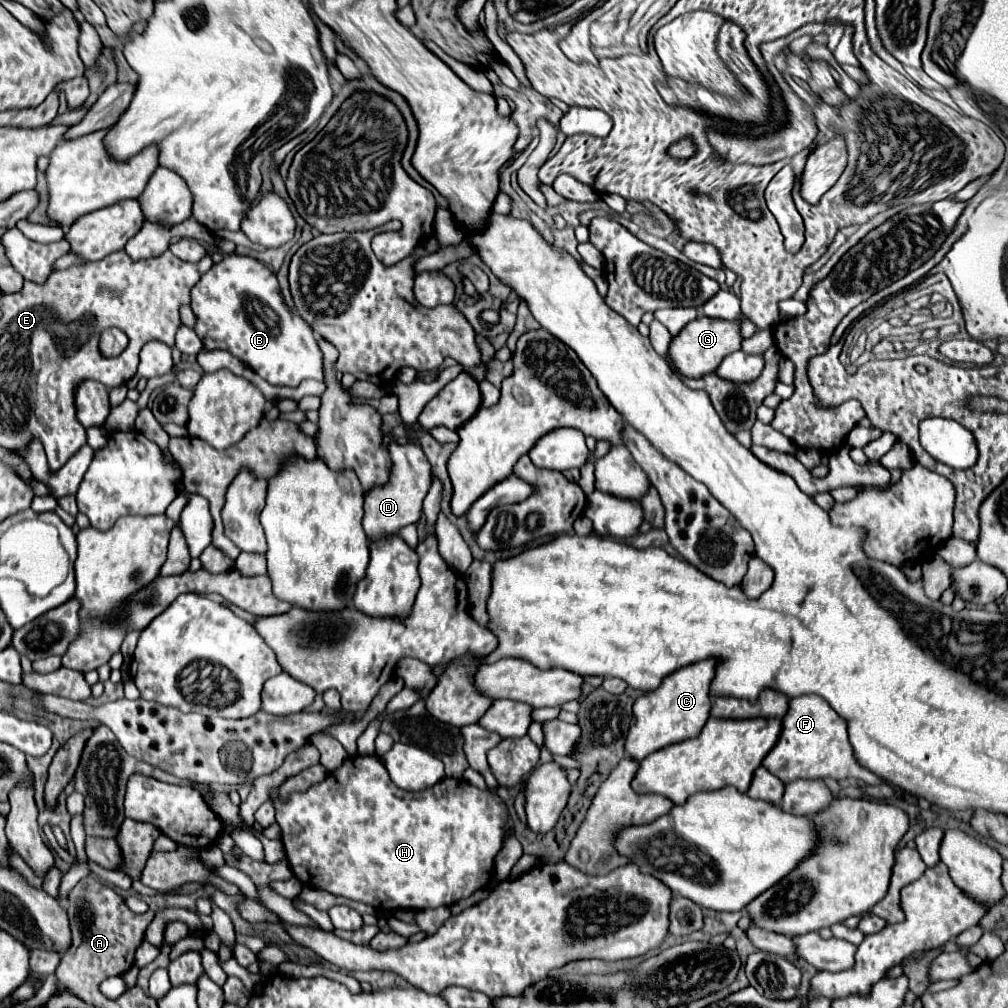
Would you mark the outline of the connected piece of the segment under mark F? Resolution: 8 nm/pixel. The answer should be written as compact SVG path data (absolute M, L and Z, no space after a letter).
M803 695L789 701L789 709L783 717L781 735L777 745L763 759L763 767L769 769L777 779L785 785L793 779L825 779L827 775L833 779L857 777L869 785L881 785L883 781L865 771L853 757L853 749L847 739L847 723L839 717L823 697Z

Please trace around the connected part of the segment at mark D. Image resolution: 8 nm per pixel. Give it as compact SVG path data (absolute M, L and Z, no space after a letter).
M391 441L387 445L391 467L389 467L389 483L383 483L381 487L371 487L365 493L365 517L363 517L363 529L369 539L377 539L381 535L397 533L403 525L417 523L421 517L421 505L429 491L429 483L433 481L431 465L417 441L409 441L405 445Z

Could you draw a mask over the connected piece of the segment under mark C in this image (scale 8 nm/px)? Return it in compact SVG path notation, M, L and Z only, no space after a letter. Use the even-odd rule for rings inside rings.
M699 661L689 667L683 667L663 679L663 683L639 697L633 705L633 725L629 727L627 735L627 757L633 761L643 761L649 753L655 753L667 745L697 737L703 729L705 721L709 719L711 697L709 697L709 681L713 677L713 663Z

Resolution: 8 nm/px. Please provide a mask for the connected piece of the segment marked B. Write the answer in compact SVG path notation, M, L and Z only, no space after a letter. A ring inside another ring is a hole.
M233 253L223 257L223 261L215 263L191 289L191 309L197 317L195 333L203 341L205 349L229 351L271 385L297 387L303 379L324 381L323 355L317 347L317 337L313 335L309 325L285 305L275 273L271 273L257 259Z

